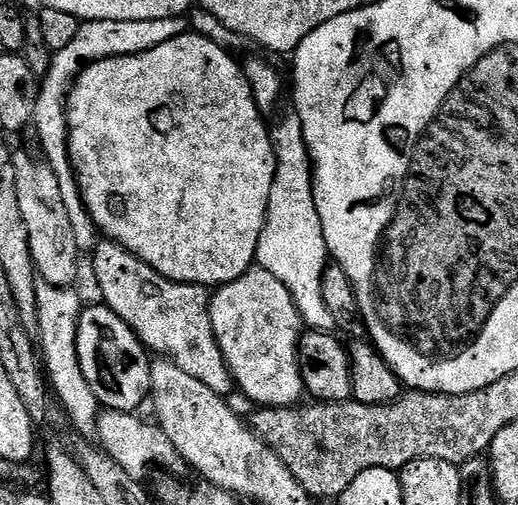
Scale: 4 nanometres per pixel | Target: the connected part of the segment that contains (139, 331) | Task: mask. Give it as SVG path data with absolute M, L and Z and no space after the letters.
M183 17L161 21L106 19L96 23L80 22L79 32L77 37L73 37L73 42L50 56L51 68L48 69L47 76L44 74L41 79L33 131L39 134L39 143L43 146L42 156L59 182L62 200L79 251L87 255L87 252L95 248L91 267L95 270L95 279L99 282L100 293L103 294L102 302L111 307L113 313L117 313L117 317L125 321L125 325L135 330L135 336L150 352L170 359L178 367L185 369L189 377L197 377L201 385L209 385L213 393L227 397L230 396L230 391L236 390L236 385L215 336L208 288L198 287L196 283L174 283L172 279L161 277L161 273L145 265L145 261L129 253L119 243L102 241L103 243L97 244L98 239L101 239L99 230L84 205L68 151L68 117L65 108L67 97L75 85L75 76L81 68L96 59L106 59L108 55L136 55L147 51L167 40L186 34L188 29L188 20Z

